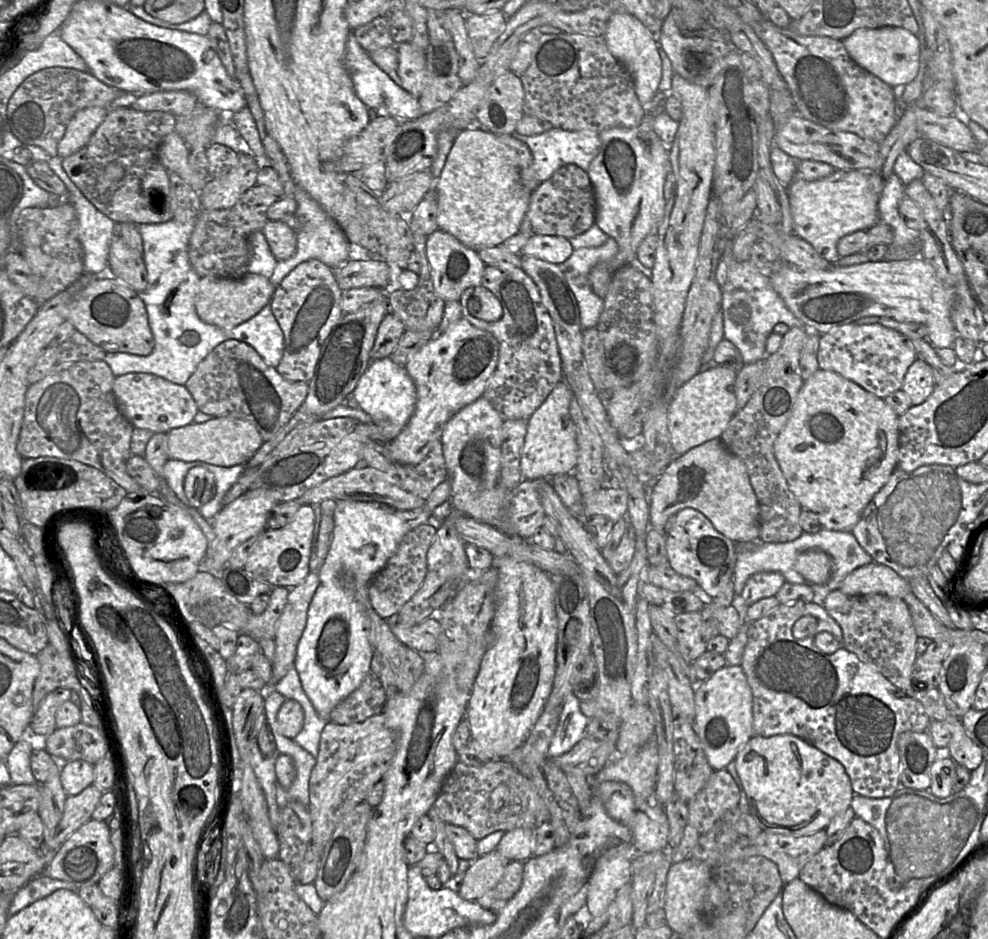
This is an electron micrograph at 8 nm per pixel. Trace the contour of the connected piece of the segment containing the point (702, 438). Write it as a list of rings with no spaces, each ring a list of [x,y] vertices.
[[[718,365],[697,373],[678,389],[667,413],[671,442],[678,457],[709,440],[721,437],[737,412],[736,379],[734,367]]]

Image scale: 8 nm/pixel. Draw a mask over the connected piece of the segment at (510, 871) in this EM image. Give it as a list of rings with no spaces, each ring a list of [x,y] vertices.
[[[511,861],[507,865],[501,881],[477,900],[482,908],[497,912],[514,897],[522,884],[523,863]]]

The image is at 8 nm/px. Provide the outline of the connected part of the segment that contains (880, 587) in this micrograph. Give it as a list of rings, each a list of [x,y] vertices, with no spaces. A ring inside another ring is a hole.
[[[871,562],[850,572],[838,590],[848,596],[881,594],[904,599],[911,592],[911,587],[908,580],[891,568]]]

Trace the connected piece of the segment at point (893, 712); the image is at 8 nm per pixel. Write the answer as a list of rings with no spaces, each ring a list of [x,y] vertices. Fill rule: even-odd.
[[[803,601],[780,604],[768,615],[751,622],[747,626],[747,643],[740,667],[752,693],[753,735],[792,734],[806,740],[844,766],[855,794],[885,798],[901,787],[898,738],[904,732],[928,732],[931,720],[919,701],[897,689],[876,666],[861,661],[843,647],[841,627],[822,605]],[[804,616],[815,617],[818,625],[814,633],[830,633],[839,642],[840,649],[826,653],[816,647],[814,636],[794,636],[793,626]]]

